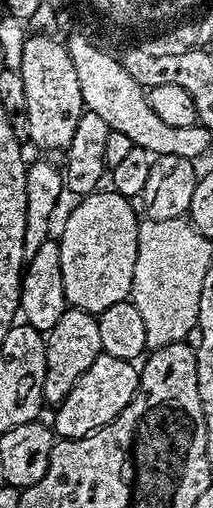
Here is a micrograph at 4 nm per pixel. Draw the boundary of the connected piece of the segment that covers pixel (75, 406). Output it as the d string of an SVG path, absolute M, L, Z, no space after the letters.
M101 354L54 408L53 430L59 439L84 439L113 421L139 391L139 367L132 360Z

